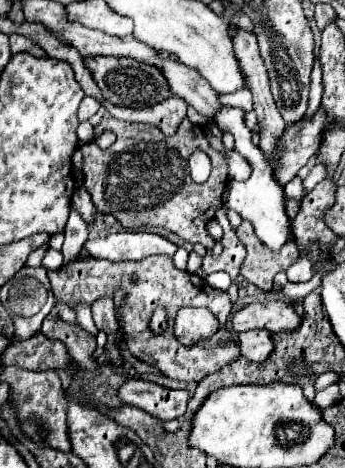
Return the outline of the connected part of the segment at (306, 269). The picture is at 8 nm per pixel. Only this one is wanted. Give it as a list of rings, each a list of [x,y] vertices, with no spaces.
[[[301,257],[285,273],[287,273],[287,279],[293,281],[293,283],[303,283],[303,281],[309,281],[313,277],[313,269],[311,269],[311,263],[309,263],[307,257]]]

